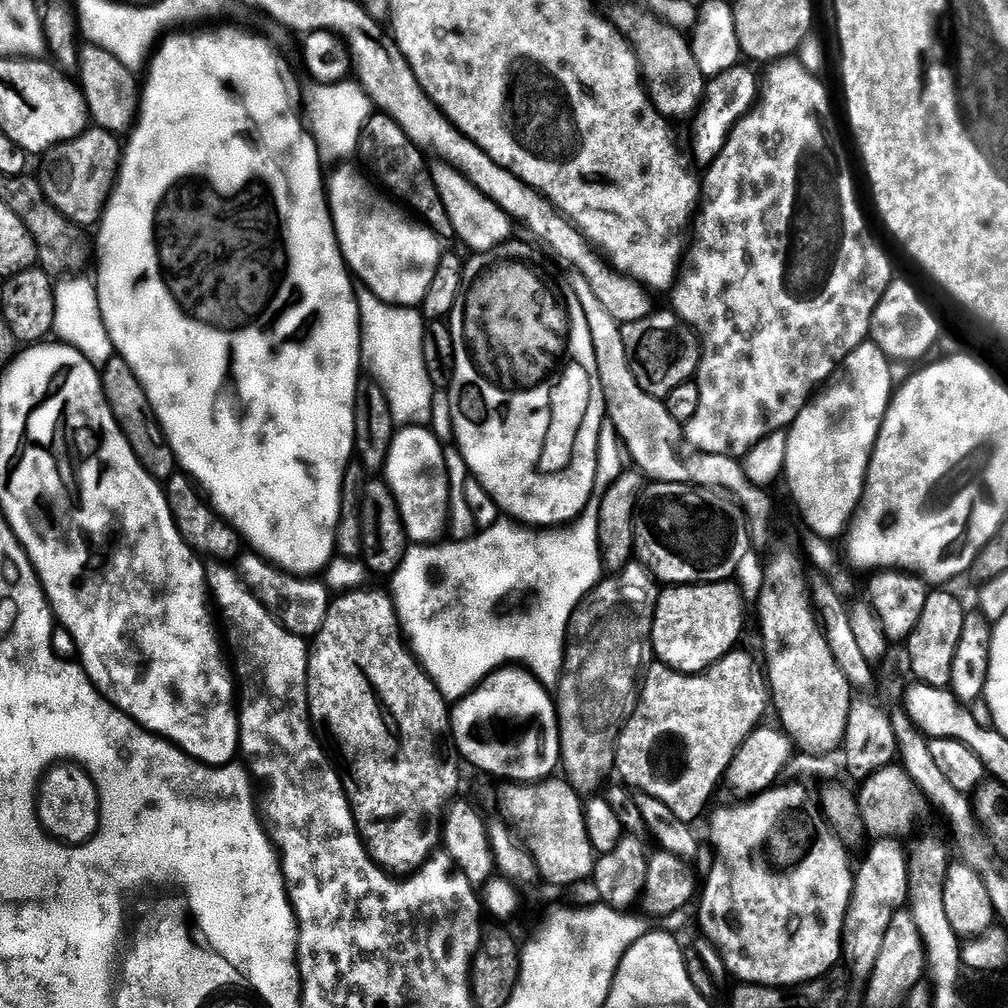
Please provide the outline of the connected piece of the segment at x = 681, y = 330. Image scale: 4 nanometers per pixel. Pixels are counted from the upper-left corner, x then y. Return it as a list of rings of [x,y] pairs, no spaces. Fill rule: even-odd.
[[[653,311],[652,315],[638,322],[621,327],[622,342],[626,346],[630,370],[638,386],[648,395],[666,397],[674,386],[689,383],[700,370],[702,341],[691,324],[685,324],[675,311]]]

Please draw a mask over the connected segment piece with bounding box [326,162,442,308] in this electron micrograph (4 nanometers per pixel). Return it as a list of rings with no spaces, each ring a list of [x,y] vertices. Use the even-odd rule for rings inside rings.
[[[344,162],[337,168],[340,169],[333,176],[327,177],[326,191],[328,193],[328,208],[332,212],[334,230],[340,243],[340,252],[344,255],[344,262],[348,266],[349,273],[359,283],[368,287],[371,292],[378,294],[380,300],[384,300],[388,304],[398,304],[401,308],[416,308],[423,305],[426,290],[430,290],[430,282],[434,279],[434,270],[438,270],[438,262],[442,255],[441,237],[437,236],[431,228],[413,219],[391,195],[381,191],[369,179],[363,167],[360,167],[361,169],[355,168],[352,162]]]

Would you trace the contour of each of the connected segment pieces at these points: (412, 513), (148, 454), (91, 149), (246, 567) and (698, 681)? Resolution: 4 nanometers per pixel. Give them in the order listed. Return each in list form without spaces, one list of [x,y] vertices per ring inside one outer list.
[[[404,426],[392,438],[388,461],[384,463],[383,479],[388,491],[394,494],[396,510],[404,523],[405,537],[413,545],[430,544],[439,541],[448,527],[448,467],[444,457],[445,445],[424,426]]]
[[[114,354],[110,362],[103,364],[100,381],[110,410],[118,426],[124,432],[125,438],[130,442],[134,454],[144,463],[144,469],[161,482],[167,482],[169,478],[177,475],[178,465],[174,450],[158,422],[156,412],[152,408],[142,382],[134,374],[132,367],[119,354]]]
[[[92,126],[78,138],[55,144],[50,151],[43,153],[44,165],[38,173],[40,185],[49,202],[63,216],[70,218],[70,222],[81,226],[99,225],[120,174],[122,144],[116,140],[119,139],[105,128]]]
[[[259,554],[251,555],[241,555],[238,560],[238,571],[244,577],[244,583],[272,611],[273,616],[294,635],[315,637],[316,633],[322,630],[328,613],[330,589],[326,583],[316,578],[309,578],[307,575],[293,575],[285,572],[283,568],[277,568]]]
[[[740,651],[726,653],[717,664],[699,674],[675,672],[665,664],[653,663],[653,668],[643,673],[644,689],[639,689],[636,708],[619,729],[620,741],[616,740],[614,744],[615,775],[624,782],[636,780],[643,795],[661,800],[678,814],[678,818],[689,822],[696,822],[703,814],[708,799],[725,779],[736,751],[744,746],[753,730],[761,727],[763,720],[760,719],[770,708],[769,682],[761,661],[759,664],[750,653]]]

